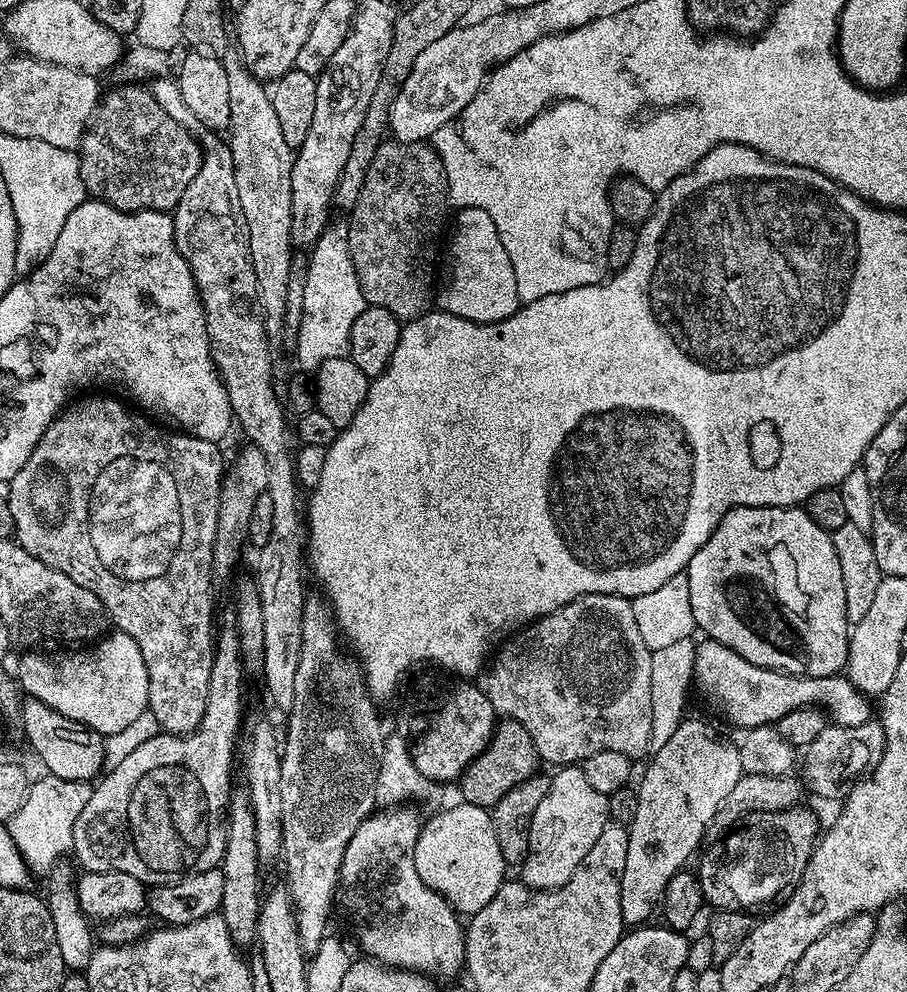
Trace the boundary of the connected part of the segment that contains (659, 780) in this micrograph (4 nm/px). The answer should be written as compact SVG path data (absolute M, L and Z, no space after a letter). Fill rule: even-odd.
M684 718L674 734L667 739L666 746L655 749L651 756L652 761L636 788L638 814L634 814L631 824L627 825L626 866L622 870L622 918L628 926L643 925L652 907L661 903L670 878L674 878L674 874L687 865L684 863L688 855L699 846L700 840L705 839L705 832L714 814L745 774L739 758L739 747L716 736L715 730L704 720Z

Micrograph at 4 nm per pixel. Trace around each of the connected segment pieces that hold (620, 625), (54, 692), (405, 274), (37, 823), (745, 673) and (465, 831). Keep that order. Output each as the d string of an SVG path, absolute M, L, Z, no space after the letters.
M579 596L574 602L520 629L518 635L509 639L497 652L500 653L491 657L487 669L486 691L490 702L497 717L522 722L545 765L576 766L590 758L590 754L602 750L618 750L618 754L633 758L649 751L652 650L642 640L629 597Z
M126 632L113 633L105 635L95 647L85 647L85 652L43 656L40 650L25 651L28 653L14 668L21 689L31 699L46 702L55 712L90 726L103 737L126 730L138 714L148 711L148 675L138 642Z
M384 142L370 163L361 196L347 221L350 254L366 305L390 310L390 314L394 314L401 322L417 320L434 304L434 281L438 276L436 243L444 228L444 215L450 209L448 175L444 172L444 165L445 161L441 160L431 143Z
M44 774L40 781L33 783L28 789L26 802L14 814L11 820L7 821L7 828L10 835L16 840L19 851L24 856L24 860L33 873L47 873L52 865L61 859L60 856L66 853L72 846L72 835L74 834L74 822L78 822L78 814L82 814L82 809L86 807L86 802L90 802L92 788L82 780L67 780L58 778L51 774Z
M701 639L696 645L692 679L695 687L713 704L732 724L741 730L749 730L768 725L779 725L790 710L817 707L830 717L832 724L838 726L862 726L873 719L873 701L859 692L847 675L834 676L795 676L789 672L776 672L772 668L754 666L746 662L742 654L730 650L717 640Z
M463 802L447 808L423 821L420 837L412 851L414 867L418 870L418 878L422 878L431 892L437 892L457 913L471 914L482 910L506 883L506 865L489 809Z

